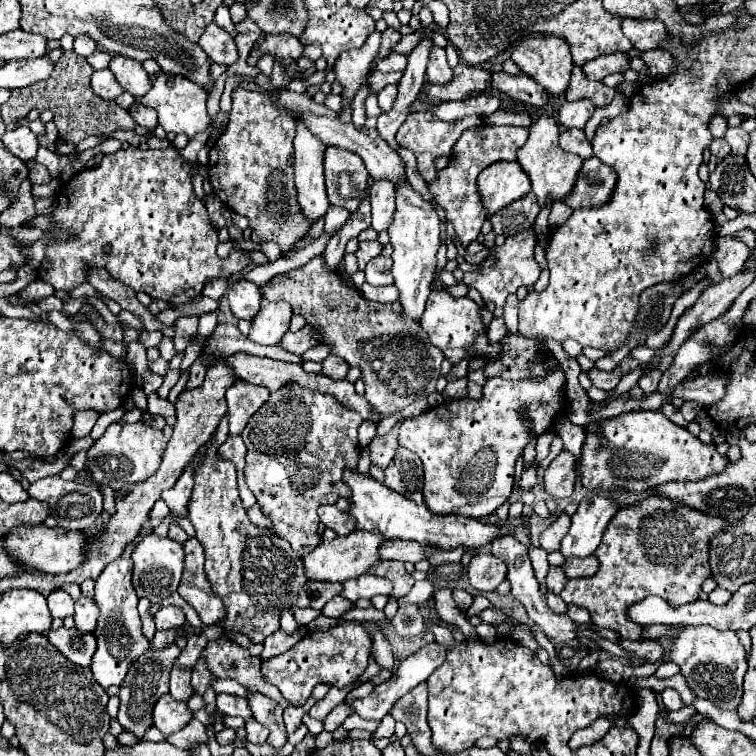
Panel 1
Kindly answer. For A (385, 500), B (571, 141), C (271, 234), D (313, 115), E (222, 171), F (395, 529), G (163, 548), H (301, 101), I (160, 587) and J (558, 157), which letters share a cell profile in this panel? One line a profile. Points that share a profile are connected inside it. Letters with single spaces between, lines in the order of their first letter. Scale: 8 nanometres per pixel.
A F
B
C E
D H
G I
J

